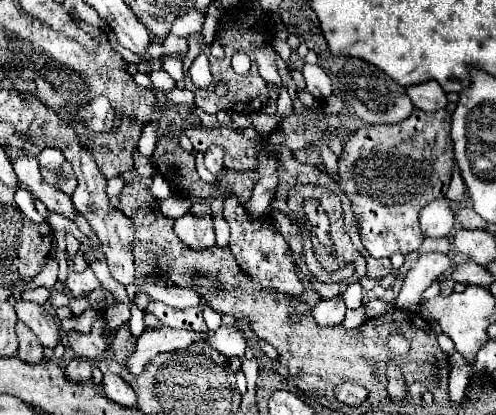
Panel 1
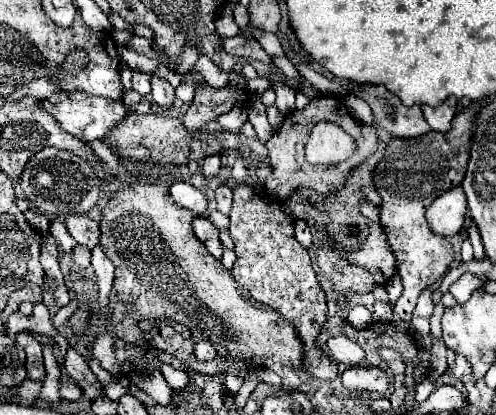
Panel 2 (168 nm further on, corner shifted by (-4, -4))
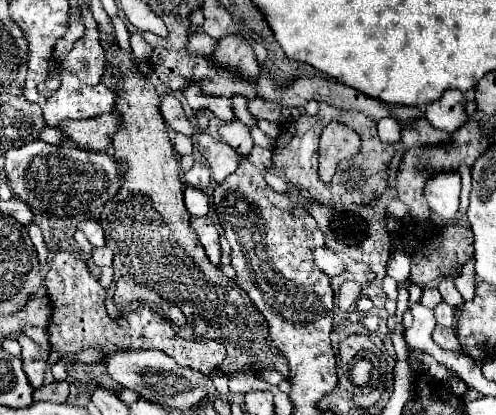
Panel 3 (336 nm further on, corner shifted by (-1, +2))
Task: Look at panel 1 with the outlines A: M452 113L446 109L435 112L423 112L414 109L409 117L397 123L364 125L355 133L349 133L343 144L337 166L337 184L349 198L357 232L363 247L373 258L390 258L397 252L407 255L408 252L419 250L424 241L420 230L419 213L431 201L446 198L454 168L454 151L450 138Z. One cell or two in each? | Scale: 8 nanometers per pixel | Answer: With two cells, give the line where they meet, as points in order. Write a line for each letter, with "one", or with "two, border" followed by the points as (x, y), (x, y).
A: one

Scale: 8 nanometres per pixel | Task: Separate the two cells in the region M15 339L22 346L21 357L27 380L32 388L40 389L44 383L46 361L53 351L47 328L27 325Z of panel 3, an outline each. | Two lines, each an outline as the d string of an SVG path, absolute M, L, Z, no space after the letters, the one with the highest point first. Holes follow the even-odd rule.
M27 325L23 329L23 333L26 334L28 338L31 338L32 341L36 343L38 347L41 347L42 350L45 350L47 353L53 351L53 349L50 347L49 334L47 333L47 328L39 328Z
M24 333L18 334L18 337L15 339L18 340L17 342L22 346L21 357L27 380L32 388L40 389L44 383L44 371L46 370L46 361L49 353L42 350L41 347L38 347L38 345Z

